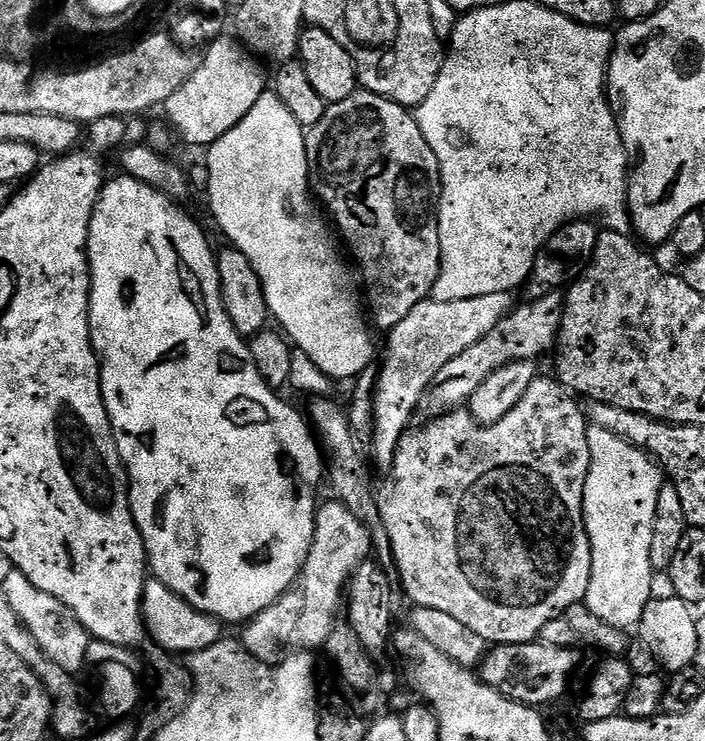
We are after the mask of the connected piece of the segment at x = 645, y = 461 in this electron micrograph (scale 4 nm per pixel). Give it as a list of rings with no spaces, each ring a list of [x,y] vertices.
[[[589,427],[588,441],[592,465],[584,491],[584,525],[592,547],[592,577],[583,603],[587,604],[595,616],[602,618],[602,622],[615,628],[632,630],[639,625],[649,600],[654,596],[652,592],[654,569],[650,548],[654,542],[654,510],[658,506],[660,487],[666,480],[660,465],[643,448],[629,444],[610,430]]]

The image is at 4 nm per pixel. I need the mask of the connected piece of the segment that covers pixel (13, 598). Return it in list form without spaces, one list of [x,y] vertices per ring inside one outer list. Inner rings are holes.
[[[12,569],[6,582],[2,585],[2,590],[9,599],[10,606],[18,614],[21,624],[30,630],[30,634],[38,642],[39,648],[52,662],[73,674],[79,673],[78,670],[87,665],[86,648],[90,642],[89,634],[66,604],[40,590],[21,571],[16,569]]]

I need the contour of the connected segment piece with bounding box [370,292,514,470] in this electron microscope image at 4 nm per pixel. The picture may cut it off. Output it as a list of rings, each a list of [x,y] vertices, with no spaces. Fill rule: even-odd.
[[[510,292],[466,298],[462,302],[438,302],[429,298],[414,306],[398,326],[390,329],[388,345],[384,348],[384,365],[375,377],[370,460],[377,469],[392,467],[400,440],[413,423],[412,415],[417,415],[422,394],[434,382],[438,370],[442,370],[450,358],[458,358],[466,346],[474,346],[478,338],[486,338],[486,334],[490,334],[490,330],[512,311],[512,299],[514,296]]]

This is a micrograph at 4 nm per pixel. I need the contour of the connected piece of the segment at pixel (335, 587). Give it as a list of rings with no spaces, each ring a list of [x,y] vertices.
[[[335,498],[329,500],[329,504],[321,503],[317,507],[316,529],[310,554],[296,581],[269,608],[262,610],[255,618],[243,625],[242,647],[260,660],[275,661],[285,650],[323,649],[324,643],[328,641],[333,628],[338,623],[336,615],[339,612],[341,615],[342,601],[345,599],[346,589],[352,576],[373,555],[372,535],[369,534],[368,527],[343,502]]]

